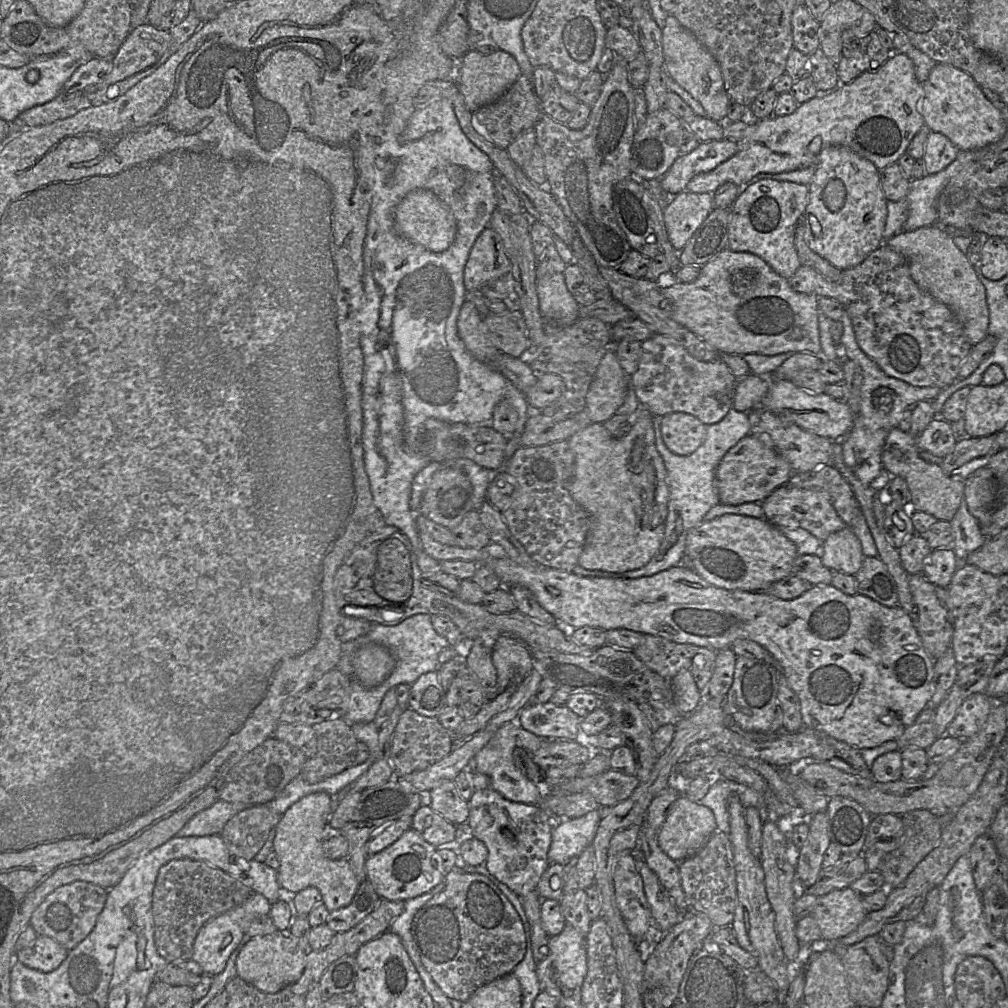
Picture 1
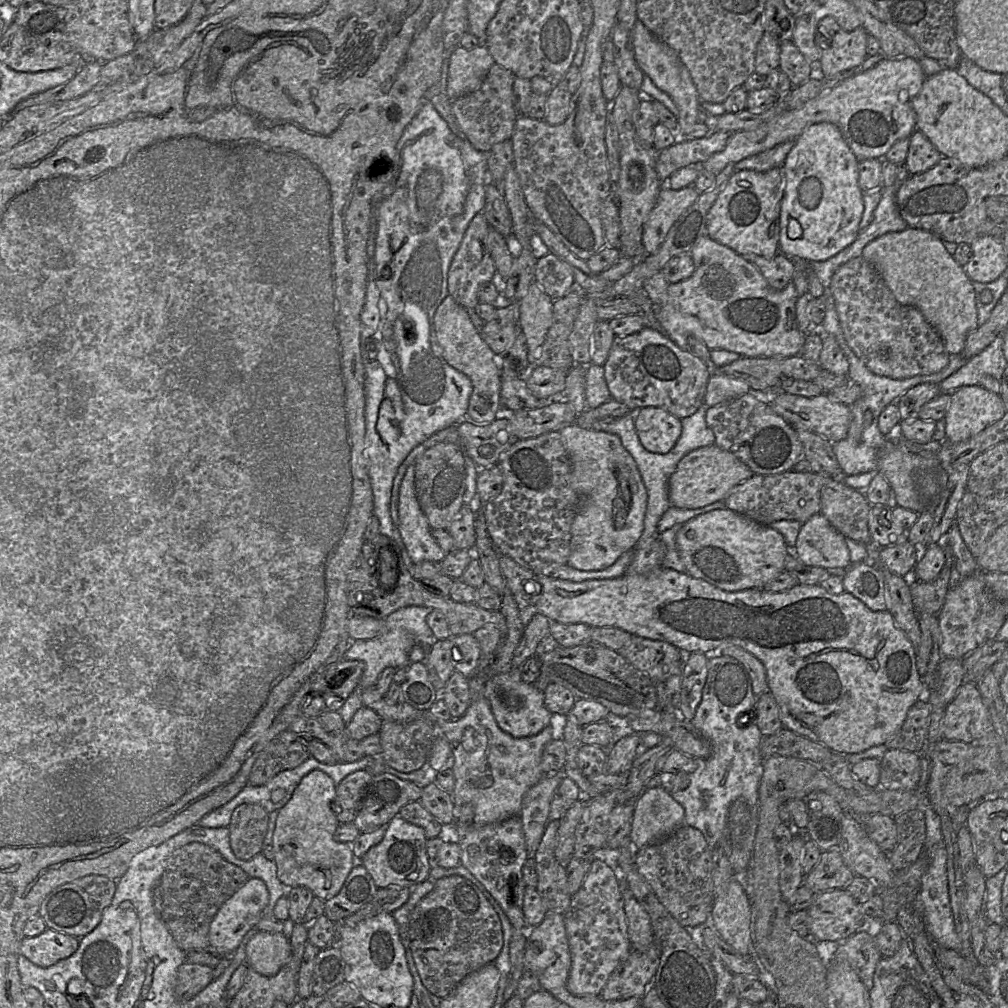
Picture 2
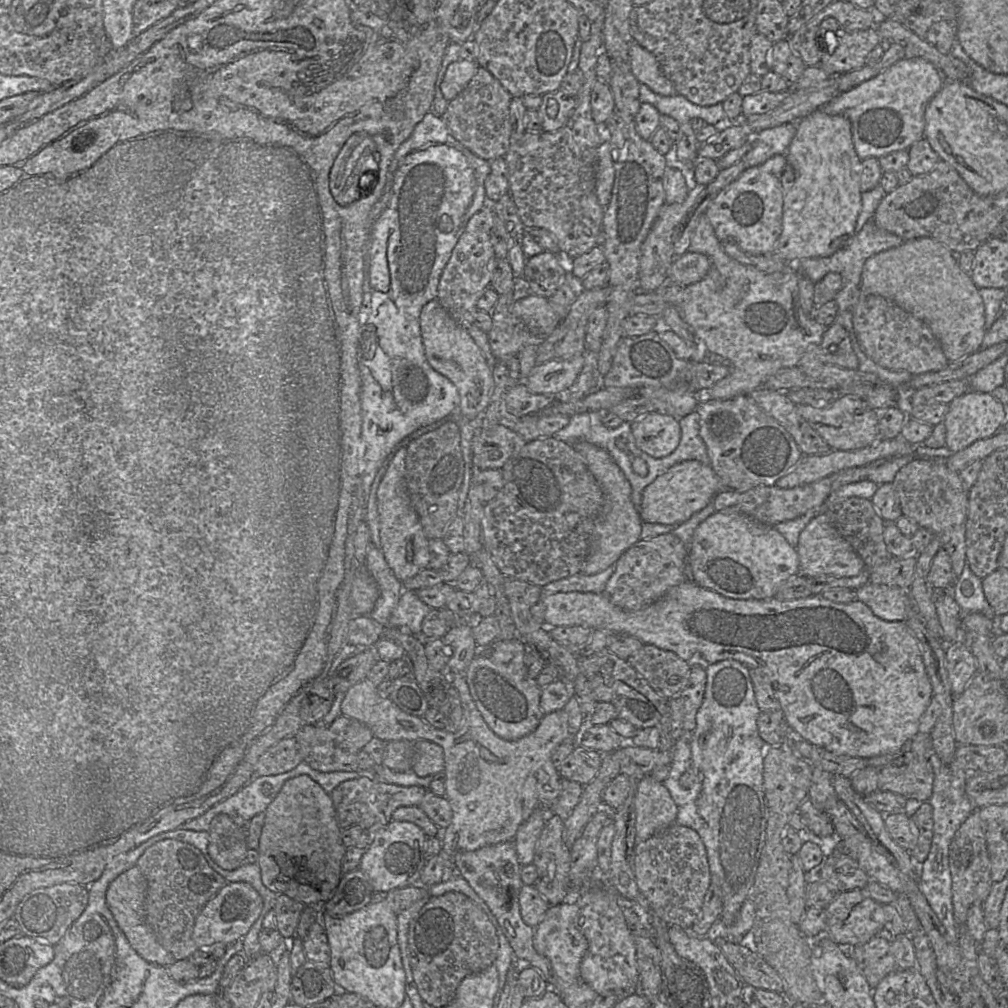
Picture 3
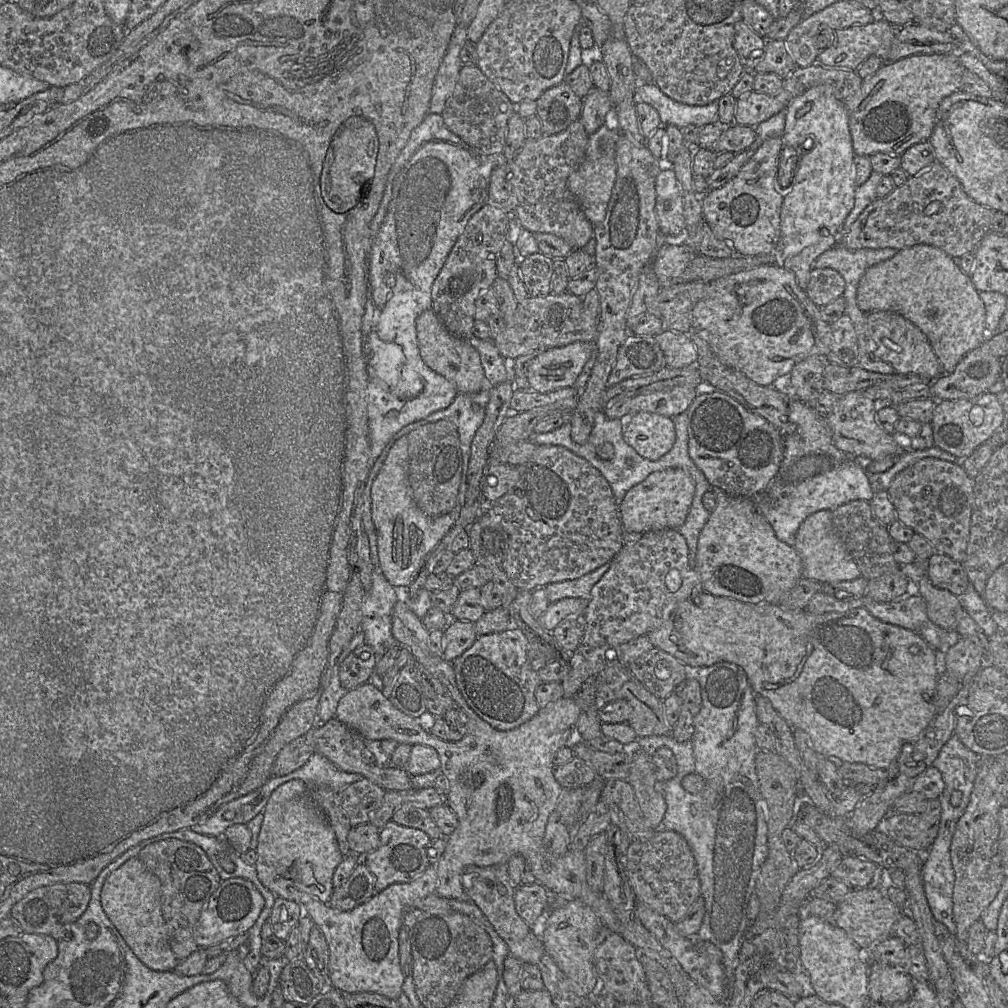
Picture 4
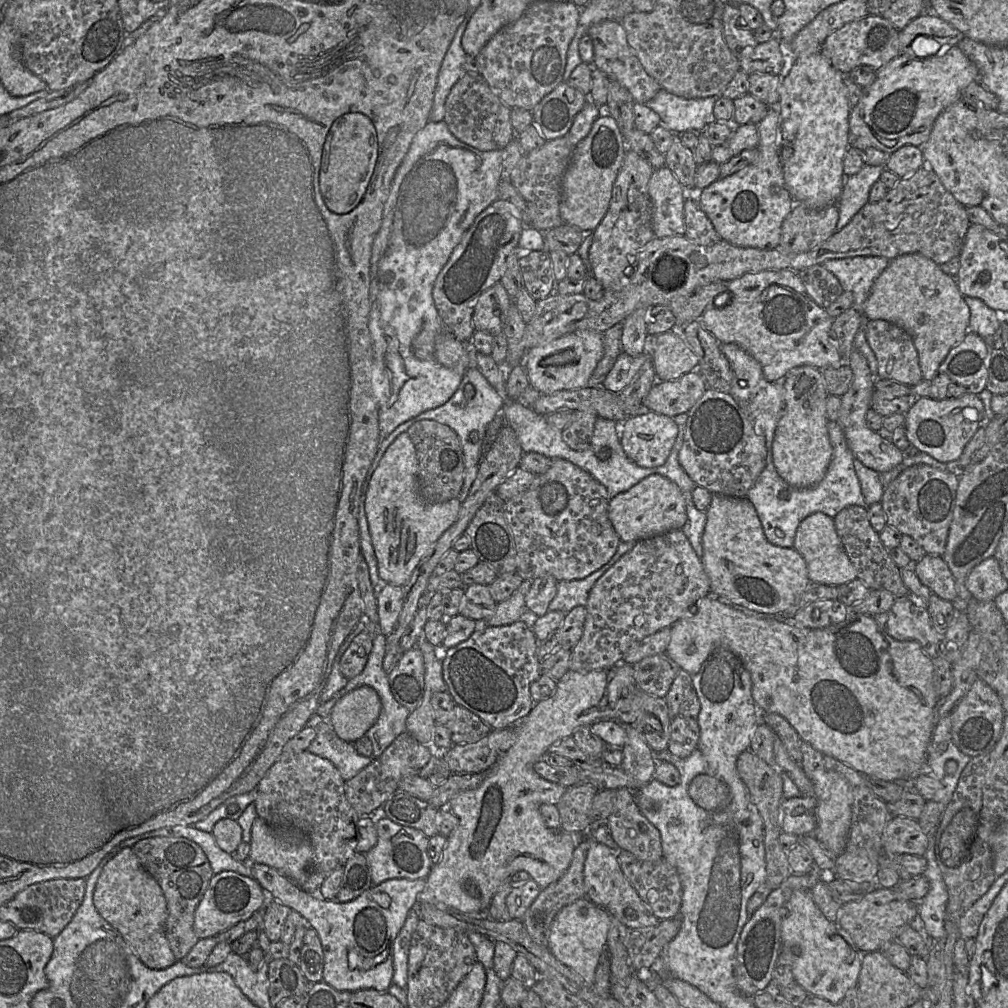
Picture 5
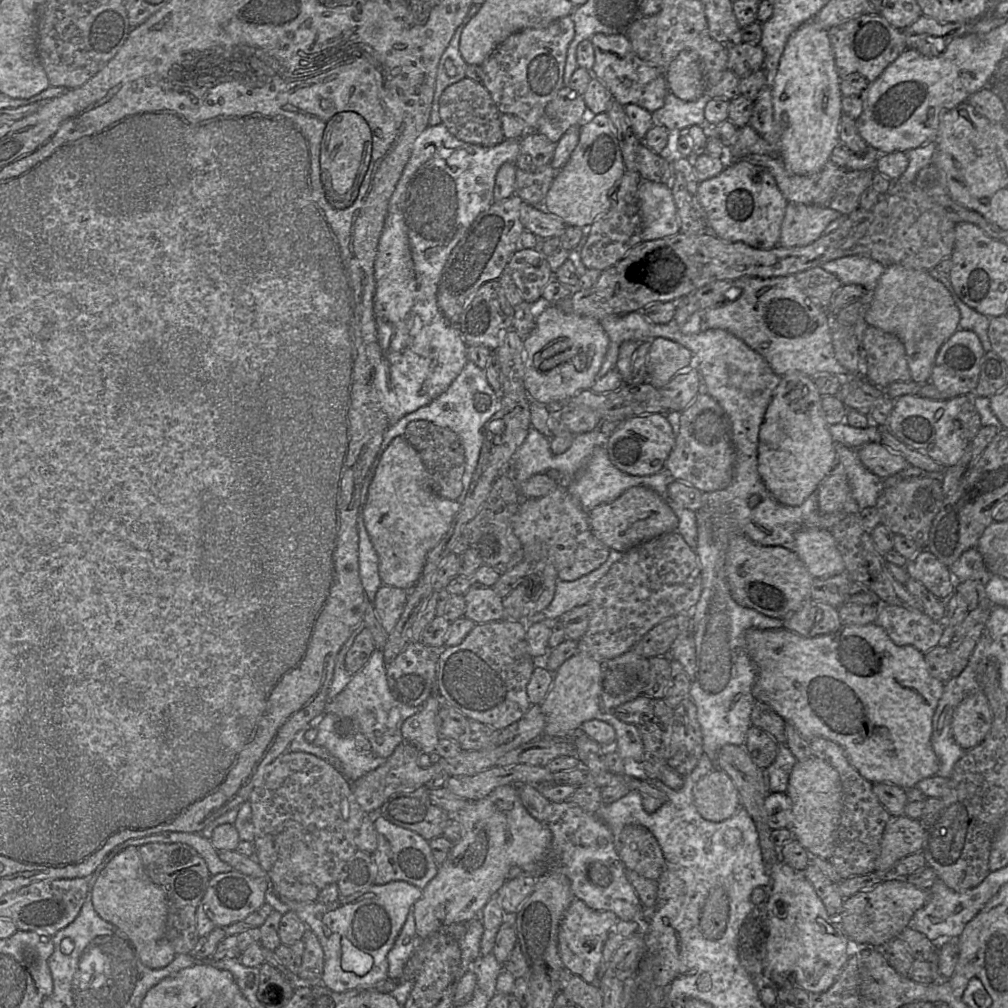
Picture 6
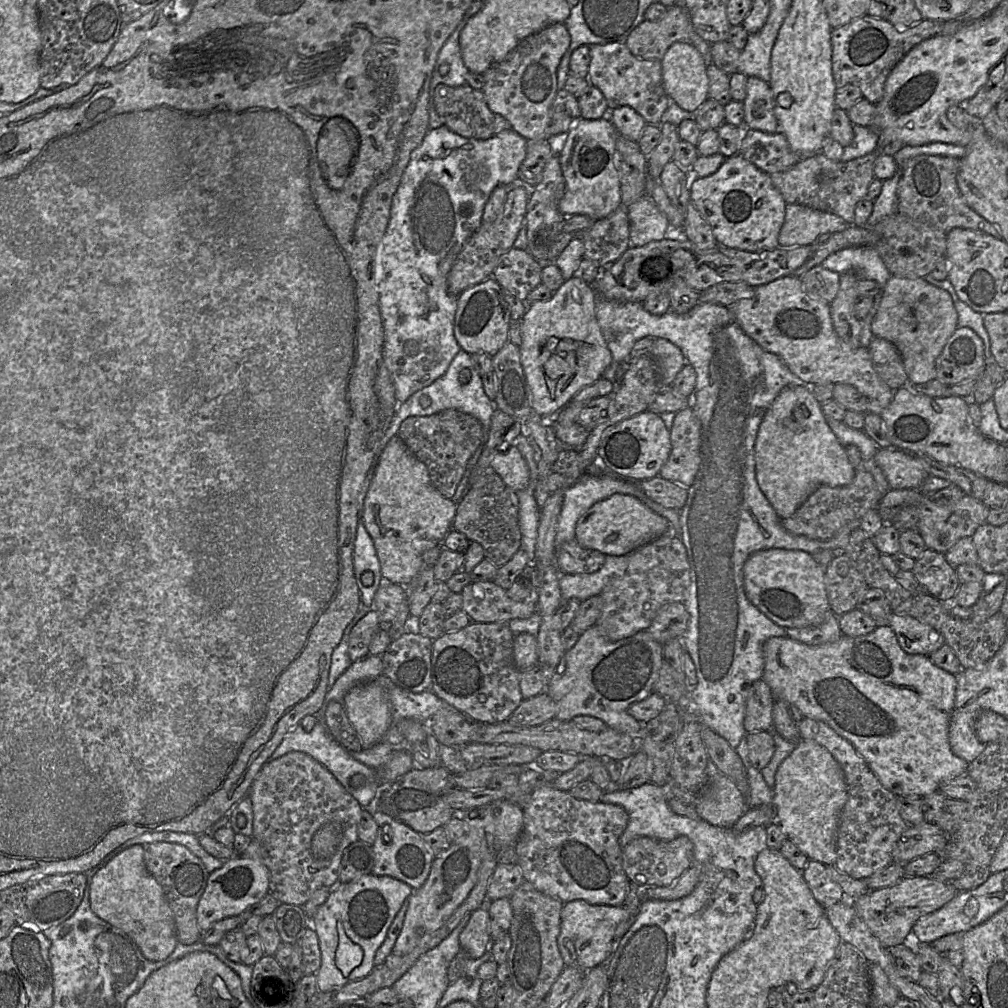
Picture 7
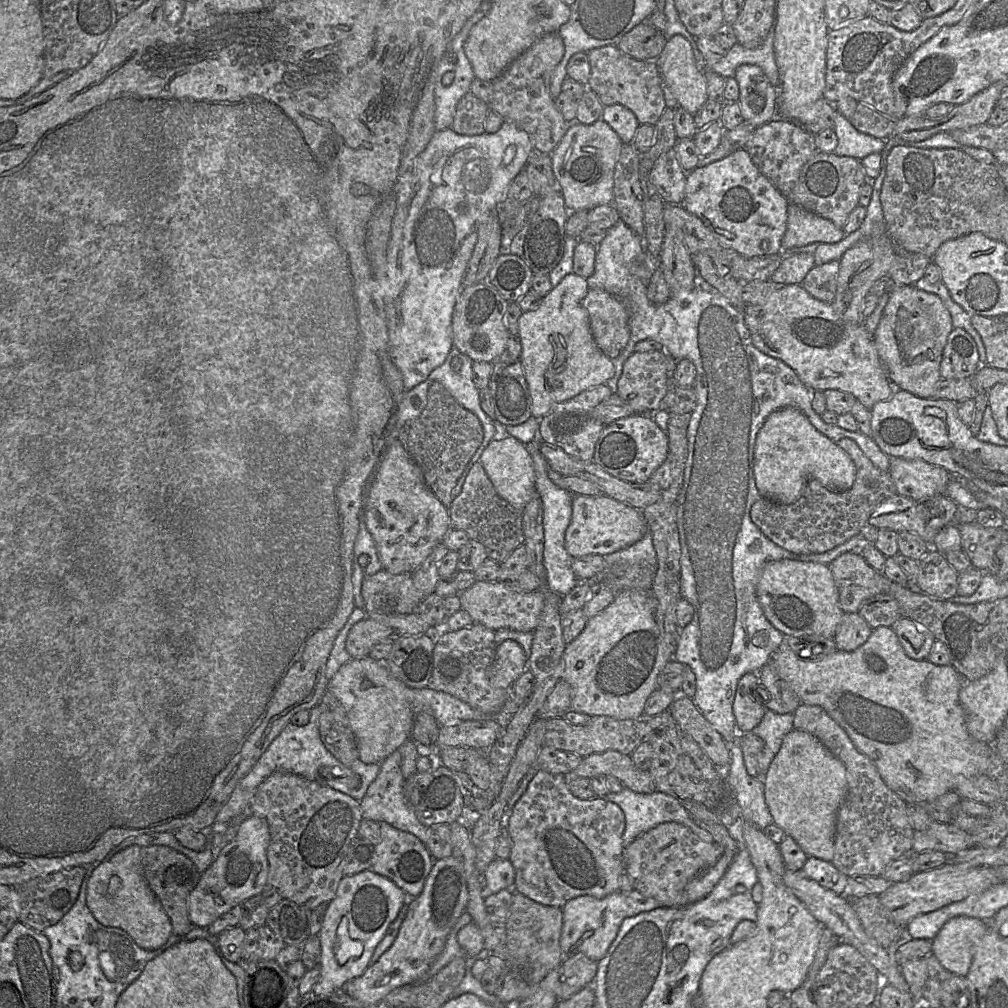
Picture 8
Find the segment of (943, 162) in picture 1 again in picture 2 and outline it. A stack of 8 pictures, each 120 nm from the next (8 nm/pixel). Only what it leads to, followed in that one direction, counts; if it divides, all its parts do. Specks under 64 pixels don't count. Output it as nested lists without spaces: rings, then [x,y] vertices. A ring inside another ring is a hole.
[[[919,130],[910,136],[909,150],[905,161],[909,174],[919,174],[935,166],[943,156],[931,141]]]

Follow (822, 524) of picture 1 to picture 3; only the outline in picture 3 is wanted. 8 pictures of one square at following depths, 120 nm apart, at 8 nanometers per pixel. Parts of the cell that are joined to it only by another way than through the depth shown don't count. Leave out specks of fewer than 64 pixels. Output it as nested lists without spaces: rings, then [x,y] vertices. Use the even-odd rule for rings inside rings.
[[[876,460],[865,466],[843,469],[815,482],[794,488],[779,488],[775,484],[772,486],[760,485],[744,492],[724,488],[715,495],[713,504],[716,511],[727,507],[738,508],[741,512],[761,523],[774,525],[781,521],[796,518],[808,510],[822,505],[833,490],[844,484],[866,479],[884,461],[886,460]]]

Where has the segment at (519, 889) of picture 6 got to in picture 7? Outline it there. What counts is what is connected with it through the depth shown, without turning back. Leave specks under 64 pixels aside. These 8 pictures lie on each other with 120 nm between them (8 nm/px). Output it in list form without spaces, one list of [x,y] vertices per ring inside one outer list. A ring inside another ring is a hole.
[[[517,863],[497,864],[487,885],[487,901],[510,898],[523,881],[523,874]]]

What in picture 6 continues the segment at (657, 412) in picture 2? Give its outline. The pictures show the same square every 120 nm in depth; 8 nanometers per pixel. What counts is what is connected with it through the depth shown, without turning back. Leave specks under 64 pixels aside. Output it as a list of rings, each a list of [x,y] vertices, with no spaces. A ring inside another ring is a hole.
[[[648,414],[631,417],[611,434],[606,449],[611,463],[620,471],[632,476],[648,476],[660,472],[672,452],[676,437],[665,414]]]

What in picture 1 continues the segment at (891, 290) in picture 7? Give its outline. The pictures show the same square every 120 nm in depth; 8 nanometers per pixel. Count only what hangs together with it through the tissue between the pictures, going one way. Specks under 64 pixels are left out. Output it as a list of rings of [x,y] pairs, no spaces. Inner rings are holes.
[[[933,224],[912,230],[901,230],[884,242],[907,259],[910,274],[918,286],[950,308],[963,325],[971,343],[977,344],[988,334],[989,310],[985,287],[965,253],[954,244],[950,230]]]

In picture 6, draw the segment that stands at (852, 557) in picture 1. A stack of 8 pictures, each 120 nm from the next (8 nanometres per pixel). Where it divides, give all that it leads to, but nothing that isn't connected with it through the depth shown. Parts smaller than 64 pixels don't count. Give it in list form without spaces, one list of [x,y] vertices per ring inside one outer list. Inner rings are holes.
[[[817,527],[801,529],[795,534],[795,553],[814,579],[826,579],[846,571],[831,530]]]

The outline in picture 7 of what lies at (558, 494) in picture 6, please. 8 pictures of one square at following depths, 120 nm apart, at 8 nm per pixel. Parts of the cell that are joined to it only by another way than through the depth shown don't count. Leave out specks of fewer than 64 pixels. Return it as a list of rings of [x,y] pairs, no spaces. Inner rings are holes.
[[[575,539],[556,548],[555,566],[561,574],[594,573],[604,561],[603,553],[584,548]]]

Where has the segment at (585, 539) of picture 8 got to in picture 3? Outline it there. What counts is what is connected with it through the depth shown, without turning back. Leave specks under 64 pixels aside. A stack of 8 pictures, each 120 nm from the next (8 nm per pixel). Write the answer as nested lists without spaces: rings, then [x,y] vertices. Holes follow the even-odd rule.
[[[686,460],[672,466],[644,489],[639,514],[643,522],[680,525],[710,504],[722,489],[722,482],[711,465],[698,460]]]

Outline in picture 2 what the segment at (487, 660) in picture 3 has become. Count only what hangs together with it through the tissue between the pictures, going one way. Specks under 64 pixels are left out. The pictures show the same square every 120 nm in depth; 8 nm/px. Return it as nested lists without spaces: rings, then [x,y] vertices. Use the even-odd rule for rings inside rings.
[[[520,670],[491,676],[485,683],[483,697],[487,700],[498,727],[513,737],[533,736],[549,725],[552,713],[544,706],[544,694],[520,679]]]

